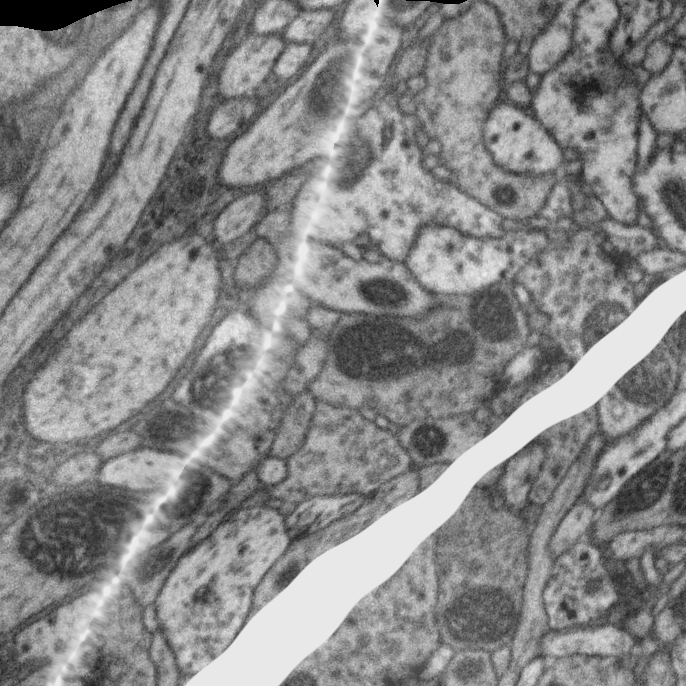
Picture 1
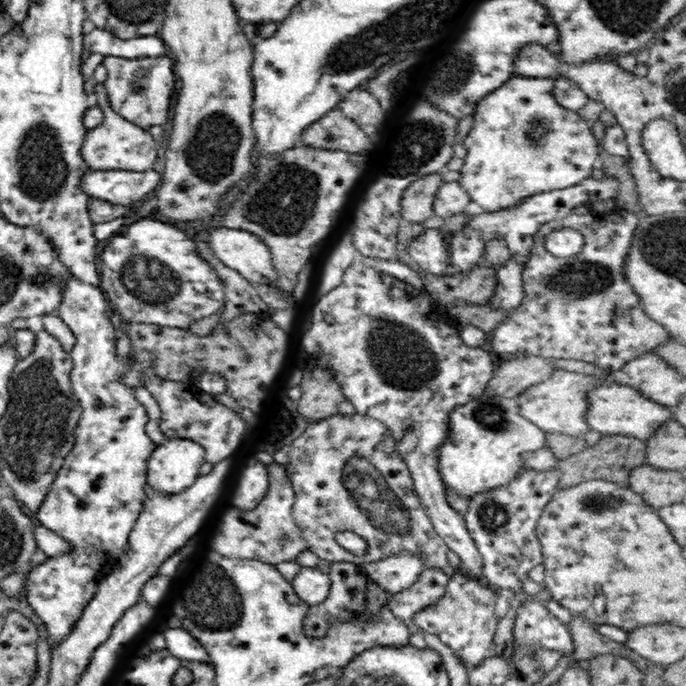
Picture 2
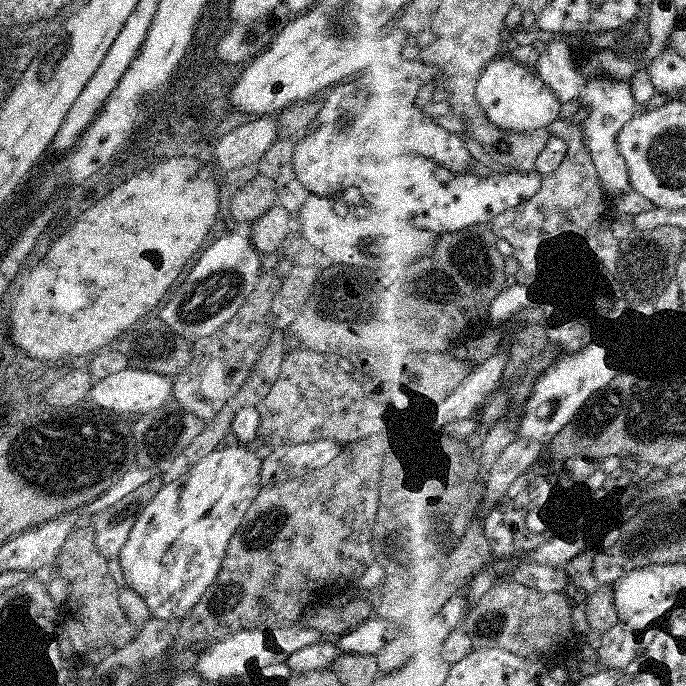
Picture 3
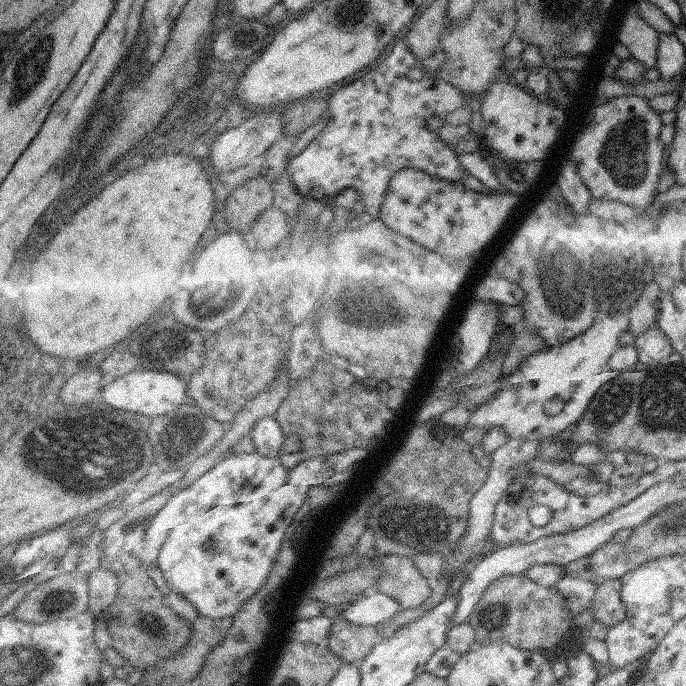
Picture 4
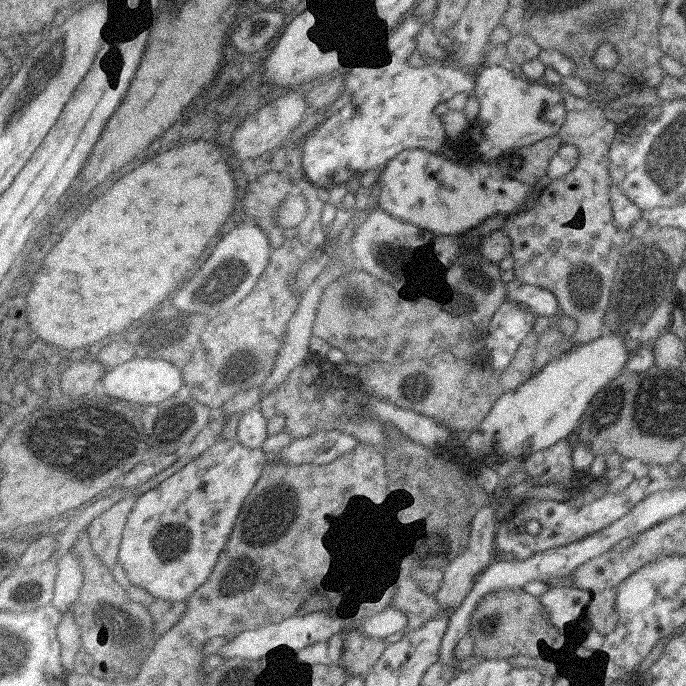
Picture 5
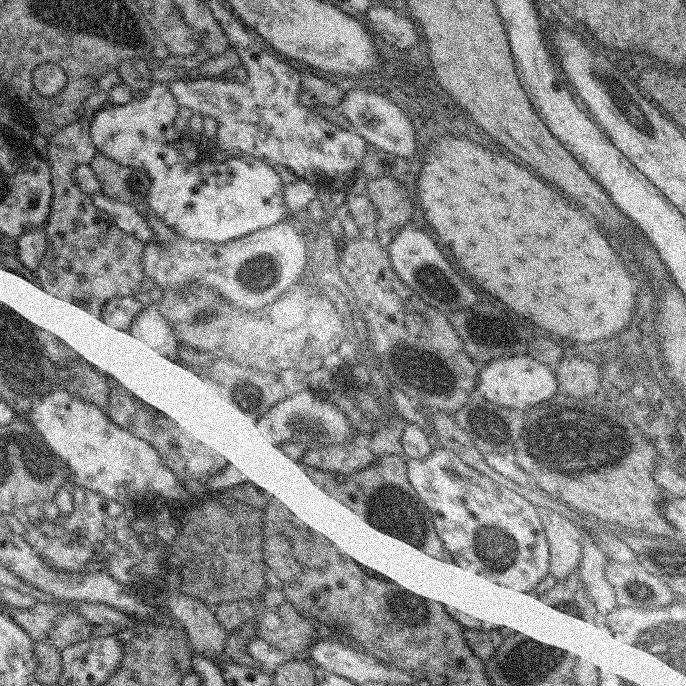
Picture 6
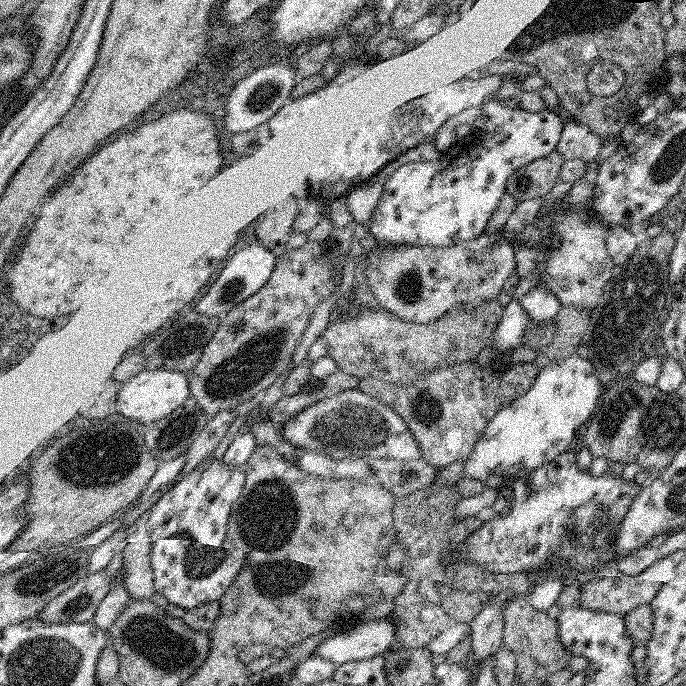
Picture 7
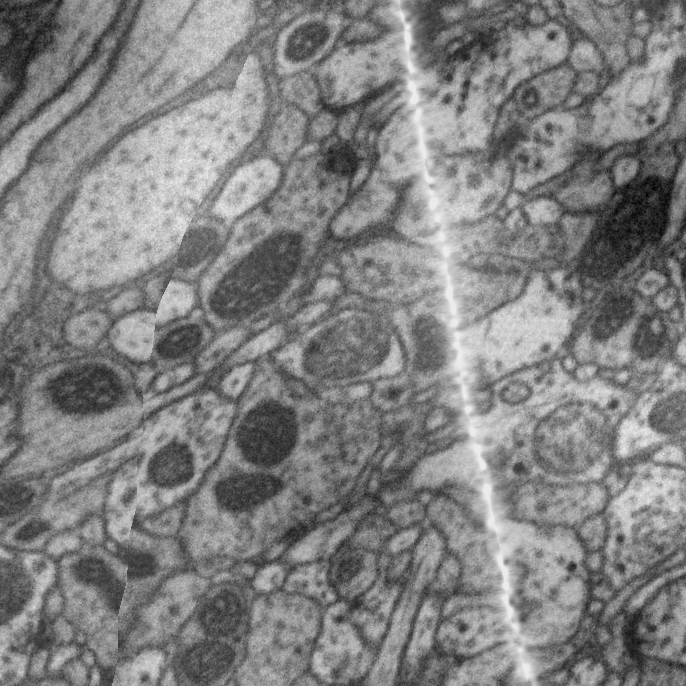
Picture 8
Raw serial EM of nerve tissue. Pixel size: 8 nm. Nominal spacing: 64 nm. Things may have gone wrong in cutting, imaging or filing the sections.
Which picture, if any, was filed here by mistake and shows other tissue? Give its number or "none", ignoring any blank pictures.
2

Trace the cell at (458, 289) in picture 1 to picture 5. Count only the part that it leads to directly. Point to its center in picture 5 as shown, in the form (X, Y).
(447, 198)

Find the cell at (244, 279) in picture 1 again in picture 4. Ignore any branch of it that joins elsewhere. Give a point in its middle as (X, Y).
(255, 196)

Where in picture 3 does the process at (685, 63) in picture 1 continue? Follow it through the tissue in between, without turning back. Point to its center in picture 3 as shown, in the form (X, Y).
(671, 72)

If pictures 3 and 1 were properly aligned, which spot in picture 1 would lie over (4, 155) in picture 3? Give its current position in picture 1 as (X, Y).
(16, 249)

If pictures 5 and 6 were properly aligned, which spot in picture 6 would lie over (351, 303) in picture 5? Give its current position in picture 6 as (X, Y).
(315, 308)

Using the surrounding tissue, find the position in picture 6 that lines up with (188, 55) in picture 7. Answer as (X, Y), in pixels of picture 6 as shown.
(437, 74)

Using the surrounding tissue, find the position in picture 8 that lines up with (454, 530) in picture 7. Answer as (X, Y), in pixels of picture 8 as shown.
(438, 441)

